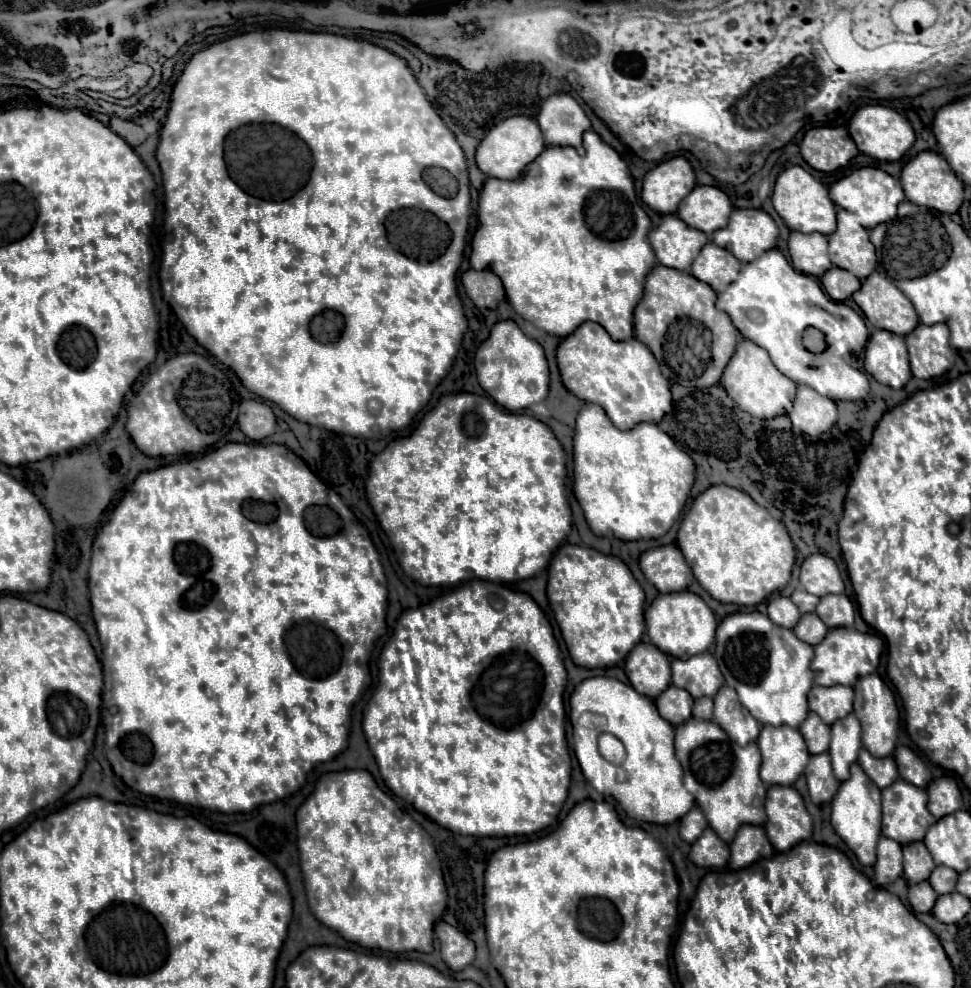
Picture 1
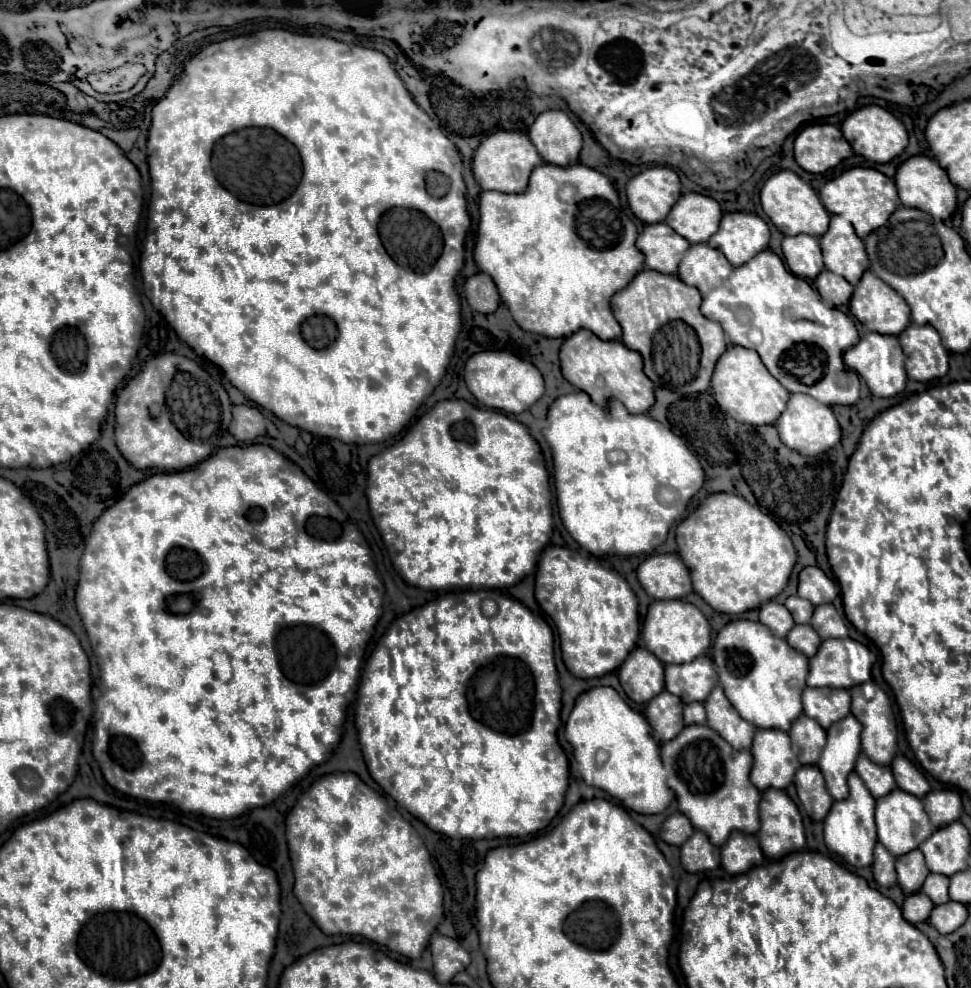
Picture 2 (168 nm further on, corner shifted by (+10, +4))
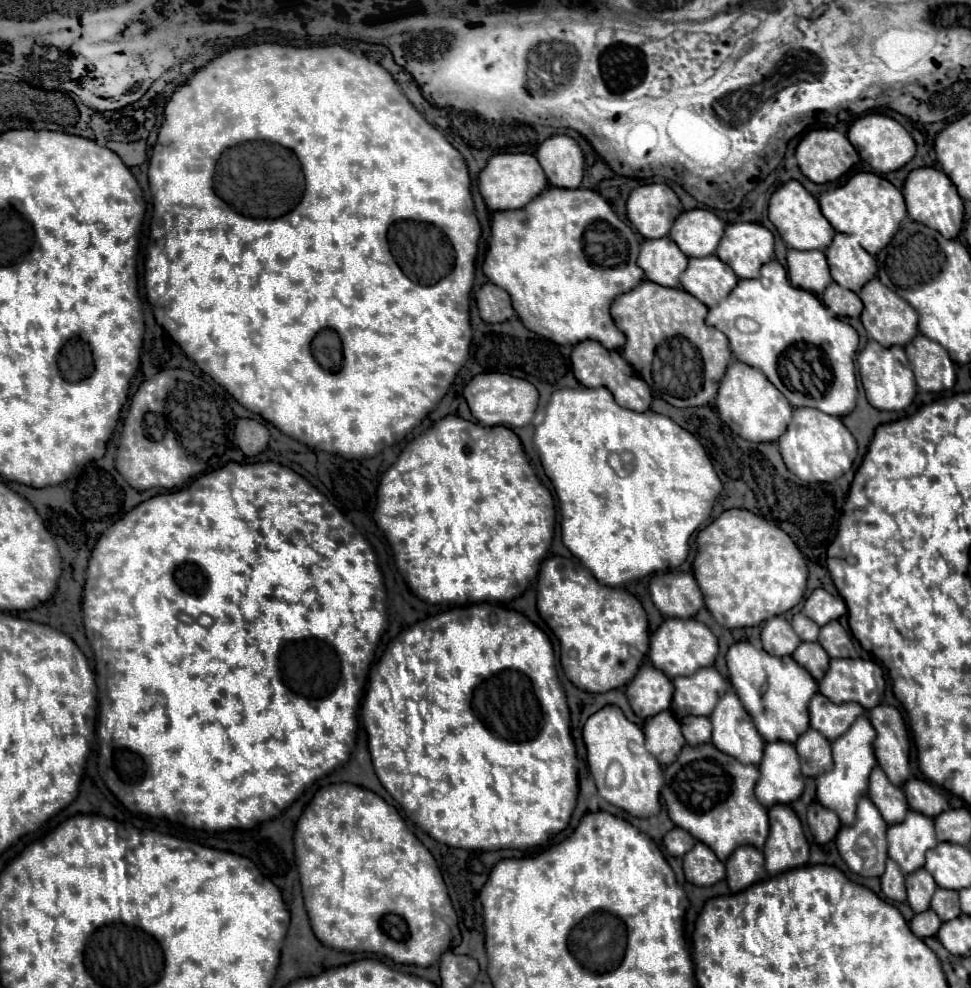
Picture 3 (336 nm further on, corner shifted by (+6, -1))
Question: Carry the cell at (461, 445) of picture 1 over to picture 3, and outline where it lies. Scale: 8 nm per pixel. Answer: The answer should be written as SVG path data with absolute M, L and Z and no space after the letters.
M449 415L441 421L437 421L431 429L427 429L419 437L415 437L403 449L403 453L399 455L395 465L389 467L389 471L383 475L381 485L377 489L377 509L375 509L373 517L375 517L375 523L383 529L387 541L393 549L395 565L397 565L399 573L403 575L403 579L407 581L407 585L419 599L423 599L427 603L455 603L455 605L477 605L477 603L487 603L487 601L507 603L507 601L519 597L529 587L529 583L537 577L539 565L547 556L553 537L555 503L553 503L553 497L547 491L547 487L543 487L543 483L533 473L533 467L523 453L521 441L513 431L509 431L507 427L483 427L479 423L471 423L461 417Z

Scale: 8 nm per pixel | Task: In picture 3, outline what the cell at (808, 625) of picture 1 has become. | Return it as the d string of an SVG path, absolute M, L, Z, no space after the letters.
M801 643L793 655L793 659L811 673L811 677L815 681L823 679L823 675L827 673L829 667L829 655L823 651L823 647L819 647L819 643Z

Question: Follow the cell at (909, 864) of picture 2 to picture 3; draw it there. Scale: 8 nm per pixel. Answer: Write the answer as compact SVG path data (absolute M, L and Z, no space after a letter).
M919 869L907 877L907 903L915 913L923 913L929 909L931 895L935 893L937 883L929 871Z

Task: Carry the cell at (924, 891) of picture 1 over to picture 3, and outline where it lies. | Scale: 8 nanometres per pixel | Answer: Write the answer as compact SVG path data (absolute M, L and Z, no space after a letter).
M925 911L925 913L917 913L913 919L911 919L911 931L917 935L917 937L935 937L939 927L941 927L941 919L935 915L935 911Z

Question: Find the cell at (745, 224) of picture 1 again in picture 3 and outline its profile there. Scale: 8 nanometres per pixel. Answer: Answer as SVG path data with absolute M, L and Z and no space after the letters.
M759 223L727 225L717 247L717 257L723 259L723 263L727 263L739 275L739 279L755 279L759 269L773 259L773 233Z

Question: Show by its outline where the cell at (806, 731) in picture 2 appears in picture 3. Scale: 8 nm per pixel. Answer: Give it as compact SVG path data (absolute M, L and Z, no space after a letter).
M807 729L795 743L795 749L799 751L805 777L817 777L831 767L831 747L819 731Z

